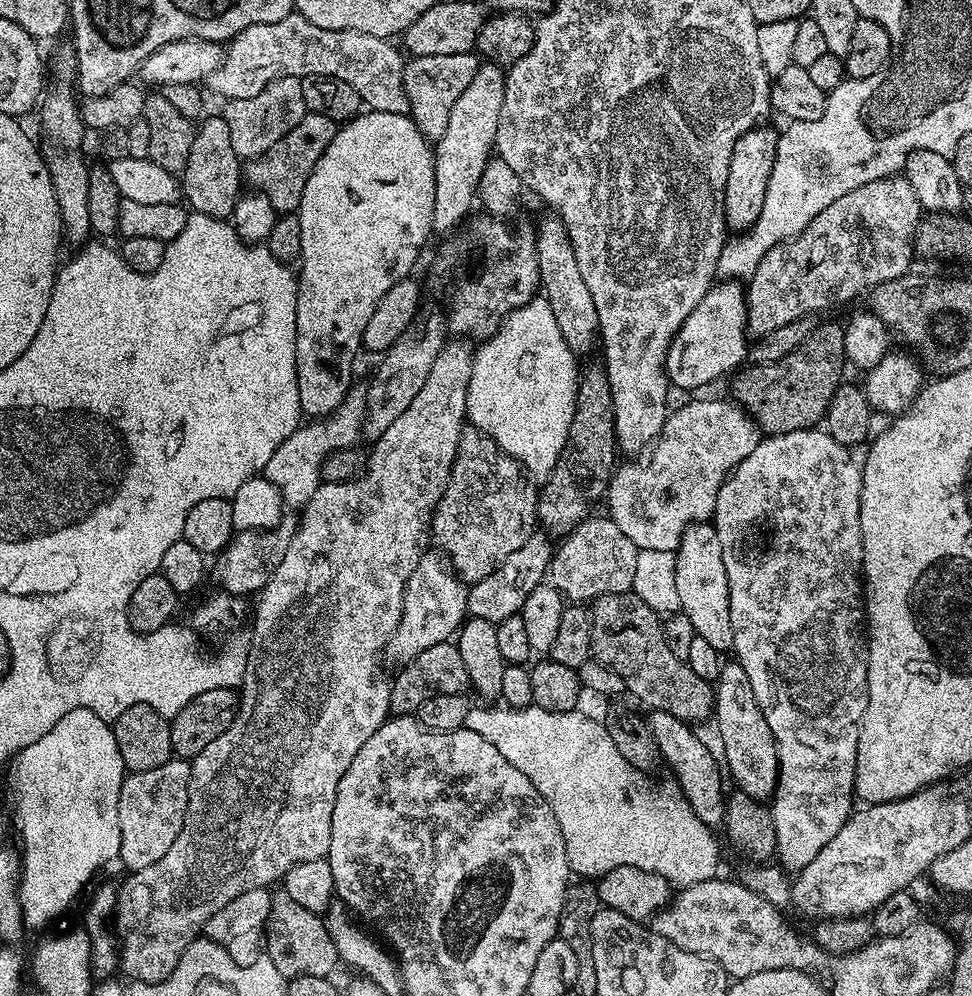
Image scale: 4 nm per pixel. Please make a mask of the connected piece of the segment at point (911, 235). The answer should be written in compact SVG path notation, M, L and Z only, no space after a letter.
M902 174L866 182L866 186L850 190L850 194L842 194L838 202L830 202L830 206L826 206L826 210L822 210L822 214L818 214L818 218L814 218L814 222L810 222L795 238L766 250L766 254L753 270L746 284L746 327L749 333L756 338L765 336L770 334L770 330L778 330L778 326L786 326L786 322L812 316L823 308L834 307L835 304L844 304L855 296L863 297L882 282L909 275L912 244L914 248L918 227L922 222L920 212L922 213L922 202L916 188L910 186L910 182Z

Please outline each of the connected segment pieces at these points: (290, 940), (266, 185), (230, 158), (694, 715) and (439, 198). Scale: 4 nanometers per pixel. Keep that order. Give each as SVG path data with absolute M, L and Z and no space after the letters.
M282 890L272 892L270 918L264 933L266 958L278 966L278 974L285 978L293 976L327 976L333 975L336 964L341 958L336 953L334 942L328 933L328 925L317 913L298 906L294 898L290 898Z
M308 111L302 122L298 122L298 126L290 130L290 134L278 138L278 142L274 142L274 146L270 146L266 154L247 161L247 183L249 180L257 193L265 195L270 200L277 214L295 213L302 202L302 190L306 190L306 182L310 182L310 174L318 158L322 158L326 146L330 146L337 127L337 121Z
M223 115L210 116L199 121L194 134L194 146L190 146L190 158L182 173L182 196L192 212L228 218L242 195L242 157L234 154L230 126L226 126Z
M619 592L618 594L606 594L599 596L597 600L591 601L590 615L592 625L590 626L590 646L592 656L602 661L618 678L622 678L627 695L634 699L641 700L645 709L654 712L669 712L674 718L695 722L704 720L713 715L714 712L714 688L709 681L698 678L694 670L690 670L687 660L678 658L670 650L666 642L664 625L661 617L642 598L638 598L635 592Z
M491 62L481 63L474 78L470 78L470 86L462 90L458 102L454 102L454 110L450 110L450 123L446 126L446 134L442 134L442 138L435 141L432 158L434 162L433 233L448 234L459 229L465 218L473 211L472 200L474 204L480 191L482 170L486 170L488 161L494 156L498 118L502 118L505 75L505 69L501 65Z

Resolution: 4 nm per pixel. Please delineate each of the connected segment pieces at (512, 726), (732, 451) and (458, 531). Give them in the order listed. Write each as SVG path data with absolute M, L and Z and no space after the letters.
M507 706L480 707L484 708L469 707L464 727L469 728L474 734L482 734L486 738L486 742L490 742L490 746L495 746L498 749L498 754L502 754L502 758L506 758L506 762L510 762L510 766L522 770L522 774L526 774L526 778L530 778L534 790L538 790L538 794L542 794L542 798L546 798L546 802L550 802L550 810L554 810L554 818L558 818L558 826L562 830L562 842L566 842L566 862L568 863L569 873L573 877L599 878L609 868L617 868L625 864L626 866L638 866L638 870L650 870L654 874L662 874L662 878L666 878L669 884L673 886L687 886L717 879L719 872L716 871L720 868L720 844L716 841L715 834L712 833L715 831L709 825L704 824L702 818L698 818L694 814L694 810L688 805L687 800L683 798L675 800L672 796L663 796L648 781L649 777L645 773L639 772L634 766L630 766L630 762L626 762L626 758L622 758L622 754L618 754L618 746L614 746L614 742L608 737L607 727L601 721L599 724L598 721L591 720L588 716L583 716L580 710L547 712L535 706L526 708L510 708Z
M692 400L681 408L673 407L646 455L624 462L628 464L621 463L613 471L606 493L606 512L618 530L634 542L637 550L645 548L675 552L682 542L682 534L691 524L711 521L722 482L735 470L738 462L742 462L742 458L746 458L746 454L760 444L762 433L756 427L756 421L739 403L728 400Z
M475 426L469 427L460 434L460 445L448 475L448 485L432 513L431 543L433 540L452 559L450 567L465 585L474 585L486 578L486 574L494 574L494 570L498 570L514 550L522 550L533 532L537 531L537 495L537 485L514 457L501 450L485 432Z

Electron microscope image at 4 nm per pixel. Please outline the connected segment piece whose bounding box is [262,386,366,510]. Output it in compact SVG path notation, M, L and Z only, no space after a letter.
M353 386L348 389L348 397L344 399L344 403L340 405L338 411L331 418L321 419L319 422L308 422L308 425L298 426L294 430L294 434L290 434L290 438L286 438L286 442L282 442L282 446L278 446L278 450L274 450L274 454L270 454L270 462L266 462L263 475L267 480L275 486L280 492L285 505L292 510L303 509L304 505L310 502L310 498L314 498L314 490L318 490L320 485L320 471L322 470L324 459L329 453L338 451L339 448L350 448L357 443L356 439L361 439L362 425L364 422L364 414L366 411L366 392L363 387Z

